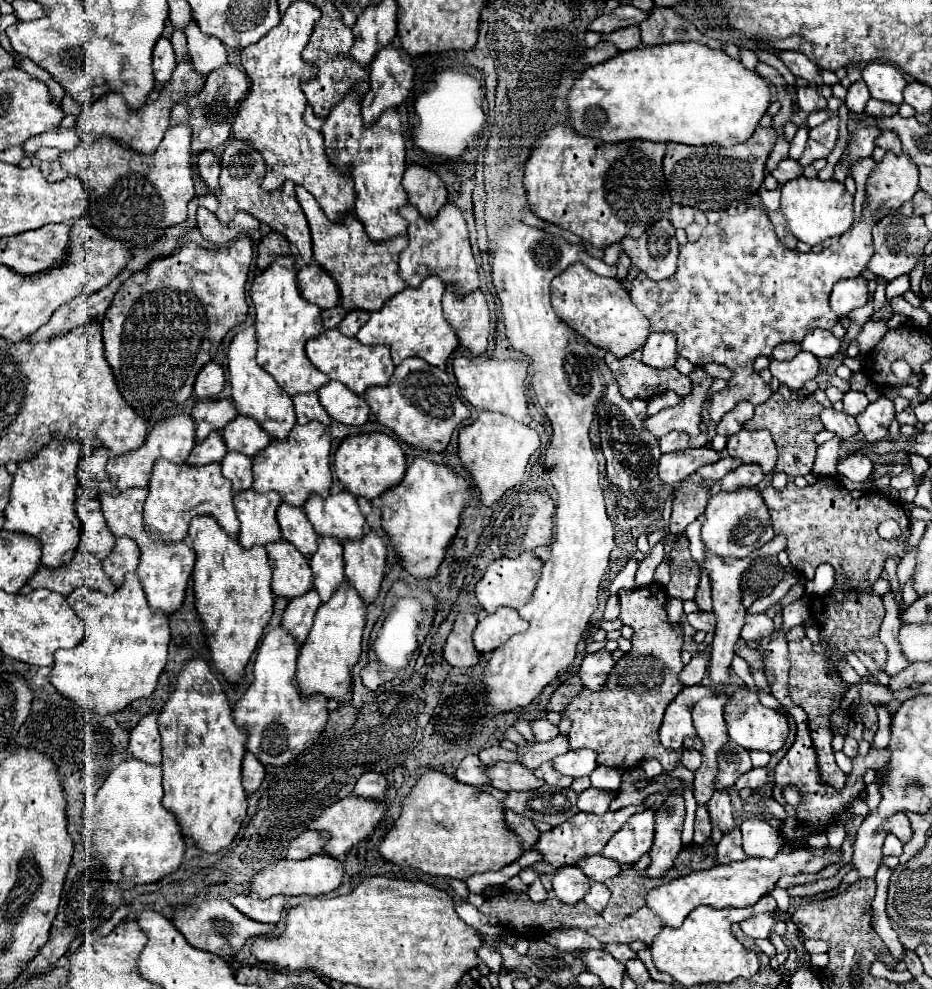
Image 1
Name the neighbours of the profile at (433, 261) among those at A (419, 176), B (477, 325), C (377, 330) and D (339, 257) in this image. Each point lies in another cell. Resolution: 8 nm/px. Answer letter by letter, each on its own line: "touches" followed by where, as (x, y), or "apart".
A: touches (423, 216)
B: touches (463, 295)
C: touches (425, 277)
D: touches (397, 263)

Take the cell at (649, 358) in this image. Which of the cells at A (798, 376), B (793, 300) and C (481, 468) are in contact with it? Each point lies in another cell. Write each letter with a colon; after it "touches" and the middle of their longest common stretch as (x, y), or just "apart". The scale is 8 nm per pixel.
A: apart
B: touches (673, 334)
C: apart

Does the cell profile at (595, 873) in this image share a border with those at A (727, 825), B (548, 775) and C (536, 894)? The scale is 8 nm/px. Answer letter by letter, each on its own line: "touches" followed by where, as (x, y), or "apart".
A: apart
B: apart
C: apart

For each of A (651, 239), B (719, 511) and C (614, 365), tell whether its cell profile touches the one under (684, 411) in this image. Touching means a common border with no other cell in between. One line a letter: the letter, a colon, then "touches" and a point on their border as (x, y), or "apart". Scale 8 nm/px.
A: apart
B: apart
C: touches (690, 387)

